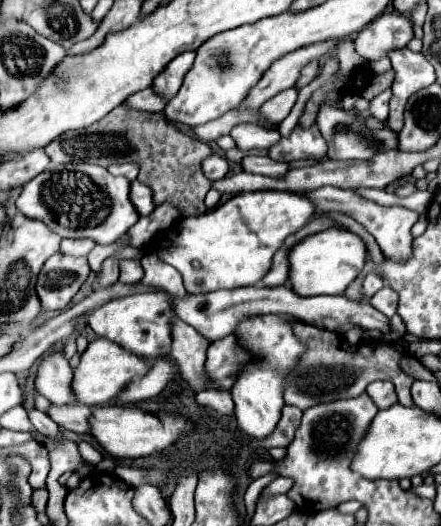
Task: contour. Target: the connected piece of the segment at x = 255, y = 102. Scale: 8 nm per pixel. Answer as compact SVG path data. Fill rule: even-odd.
M329 39L329 41L315 43L315 45L307 45L305 49L297 49L295 53L287 53L285 57L281 57L267 69L263 79L251 89L251 93L247 95L247 99L243 99L241 105L251 107L251 109L261 107L267 99L271 99L279 91L293 87L295 81L299 79L303 65L325 57L337 43L339 43L337 39Z

